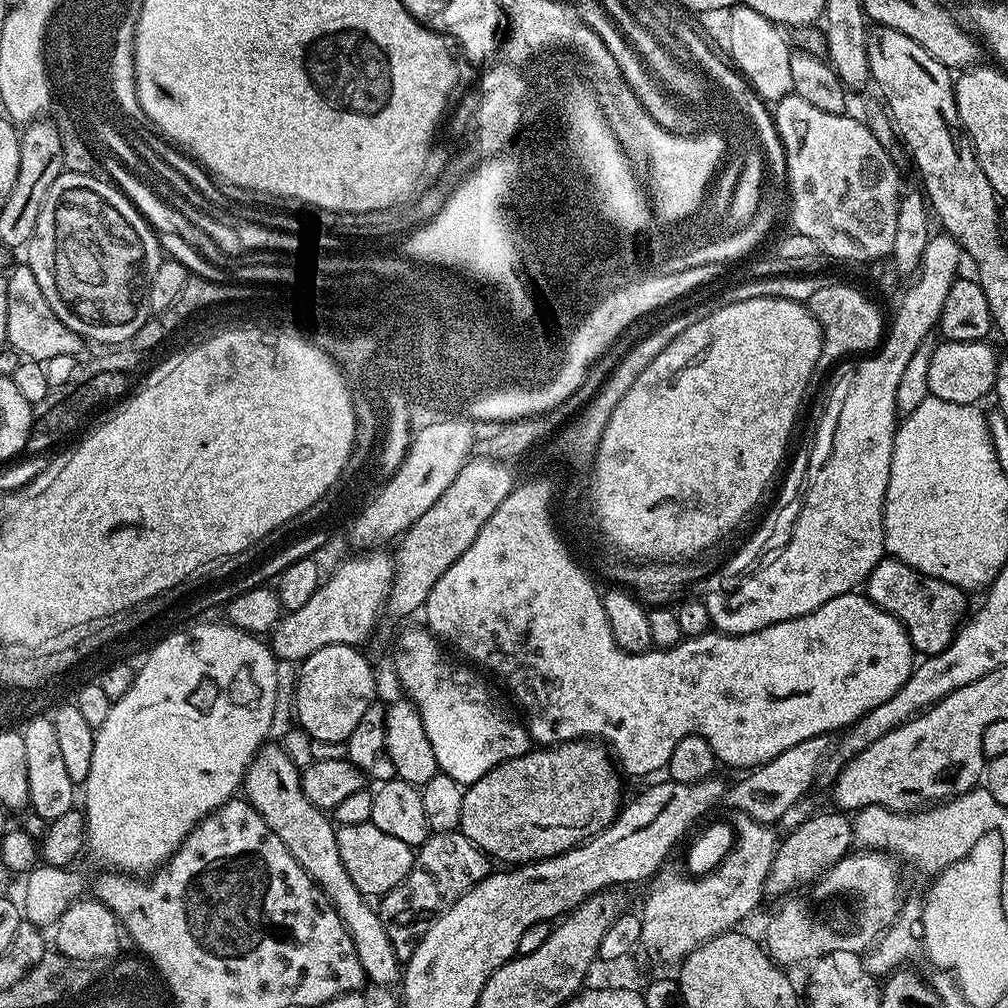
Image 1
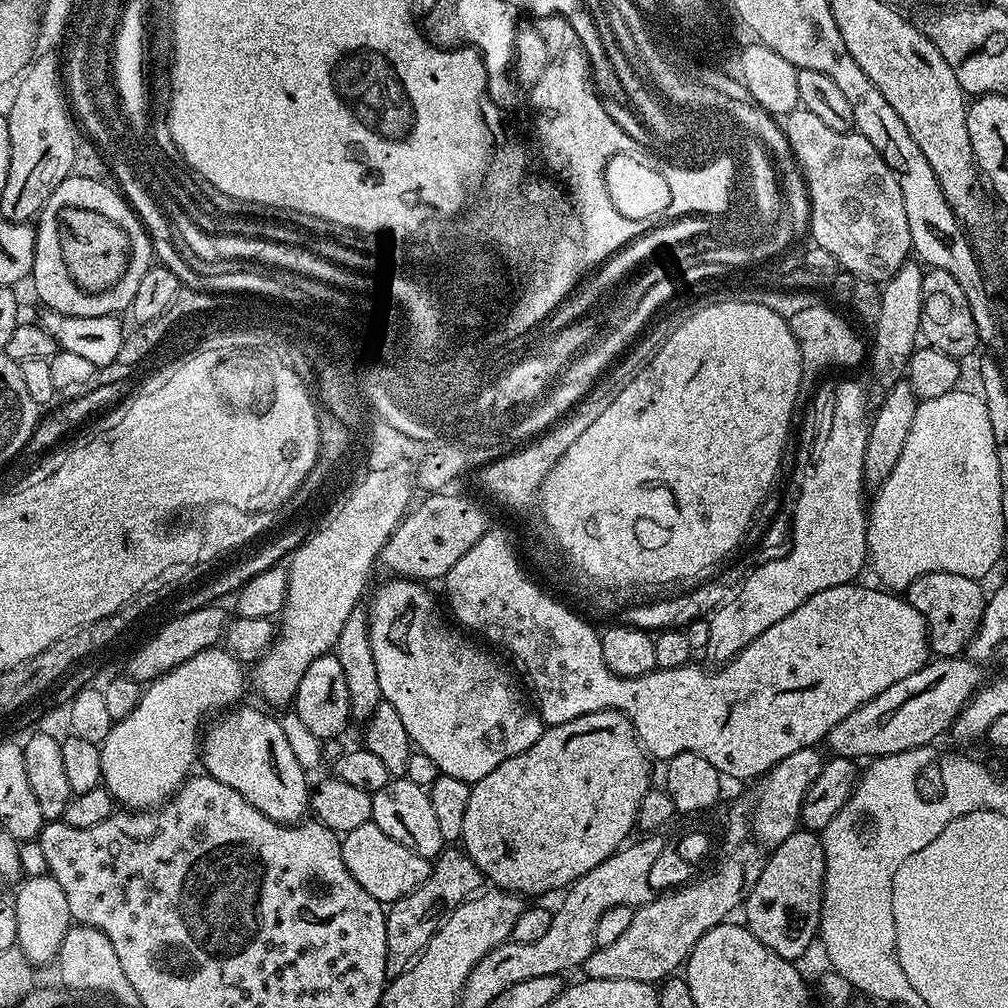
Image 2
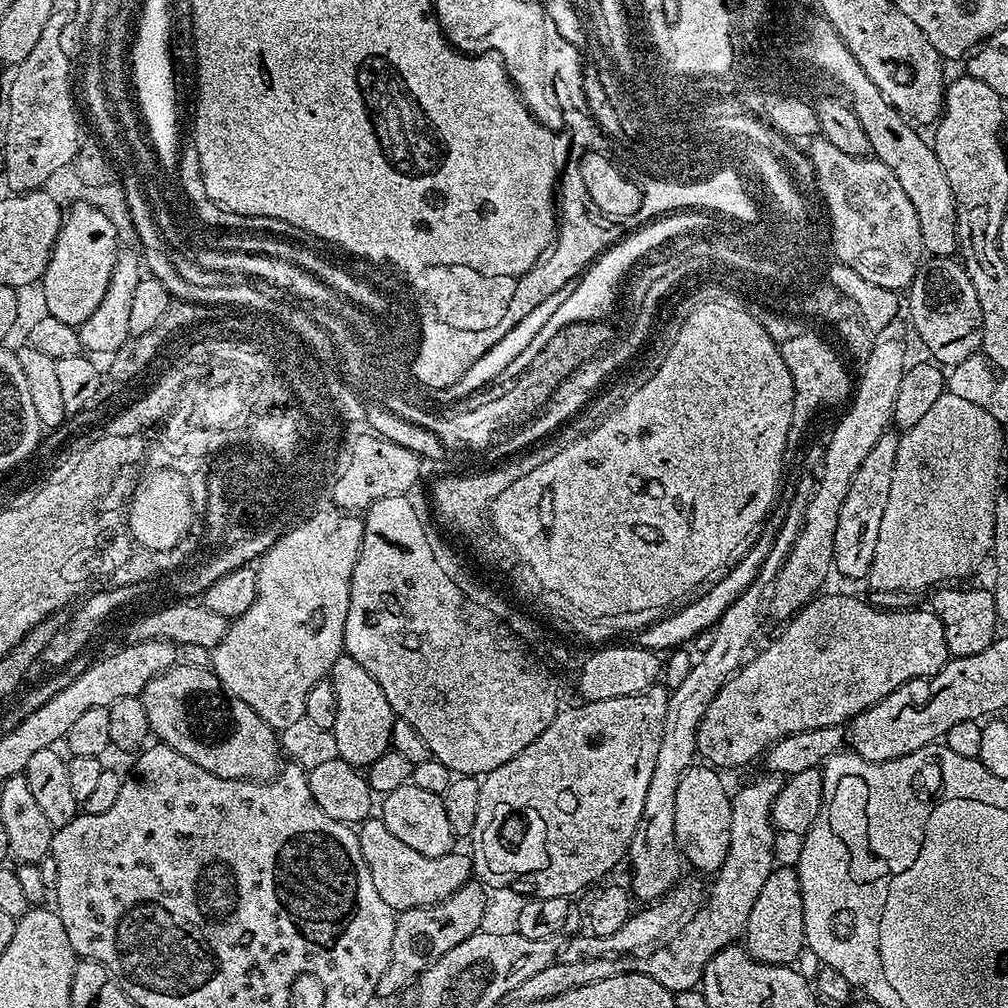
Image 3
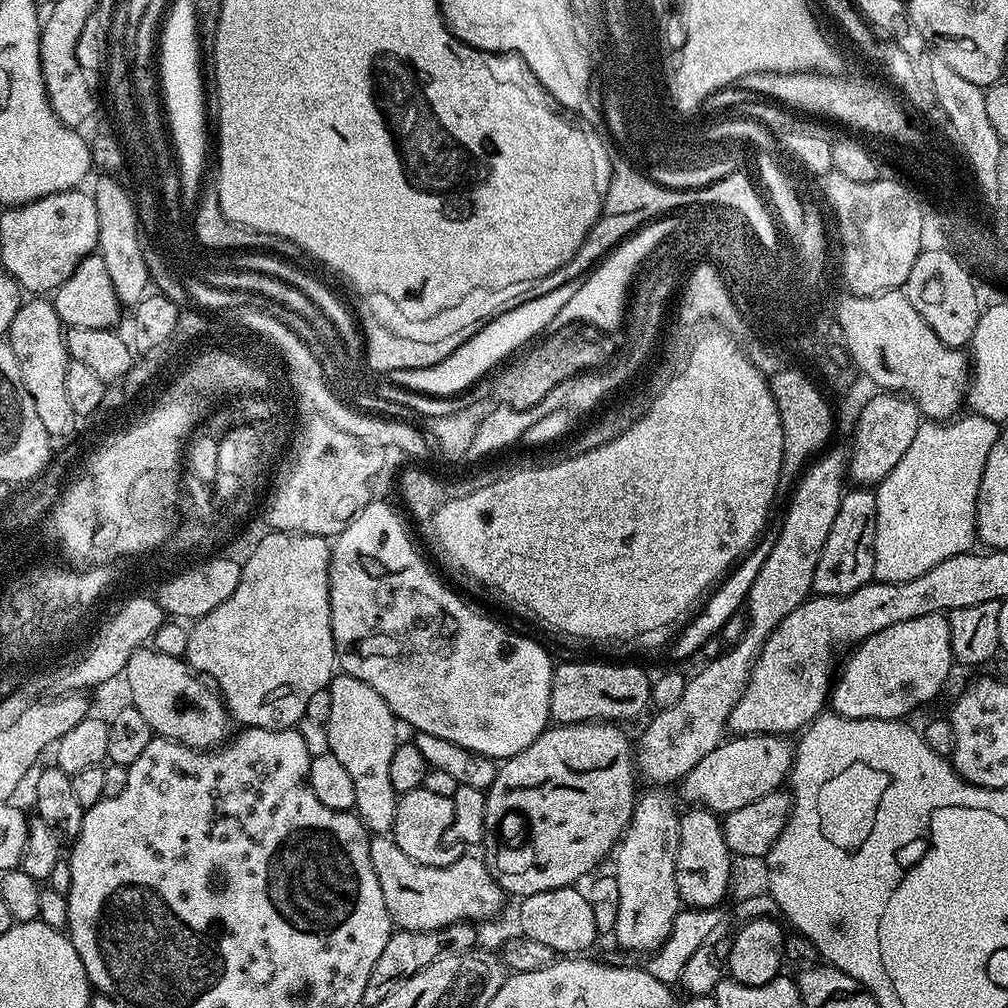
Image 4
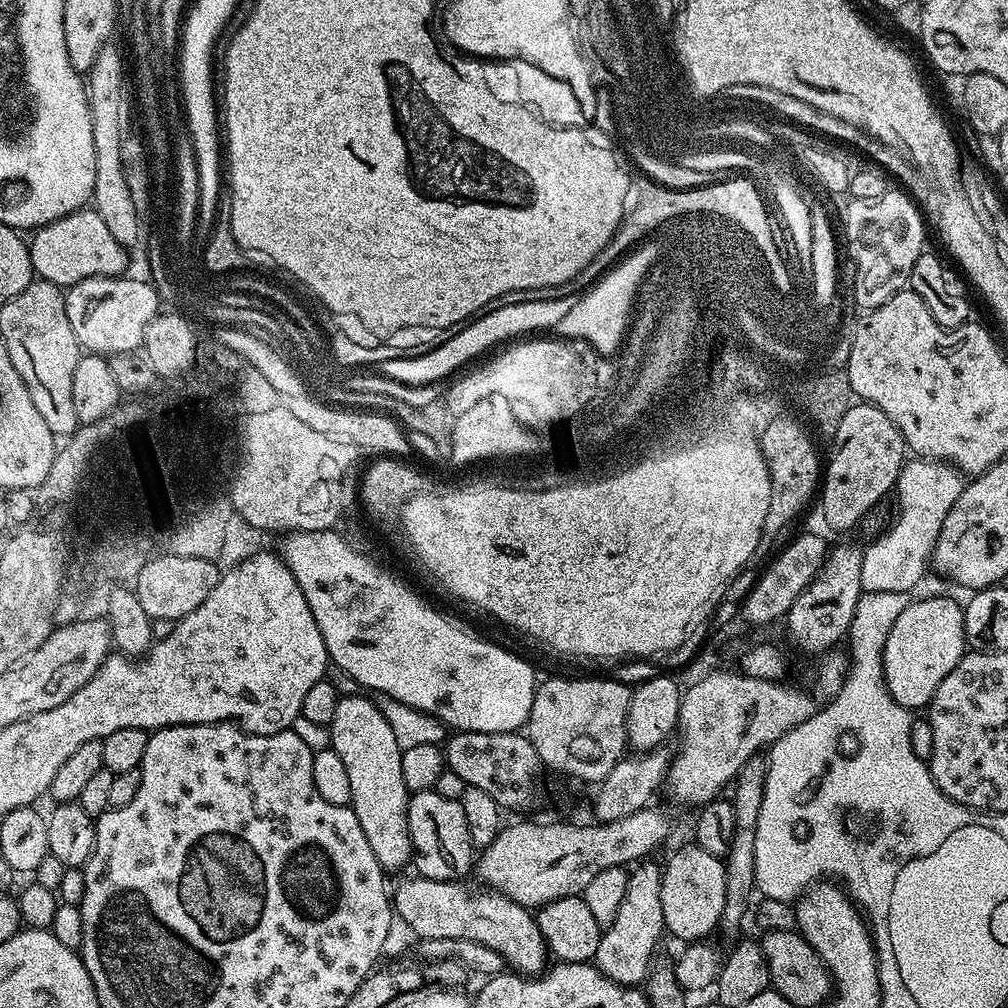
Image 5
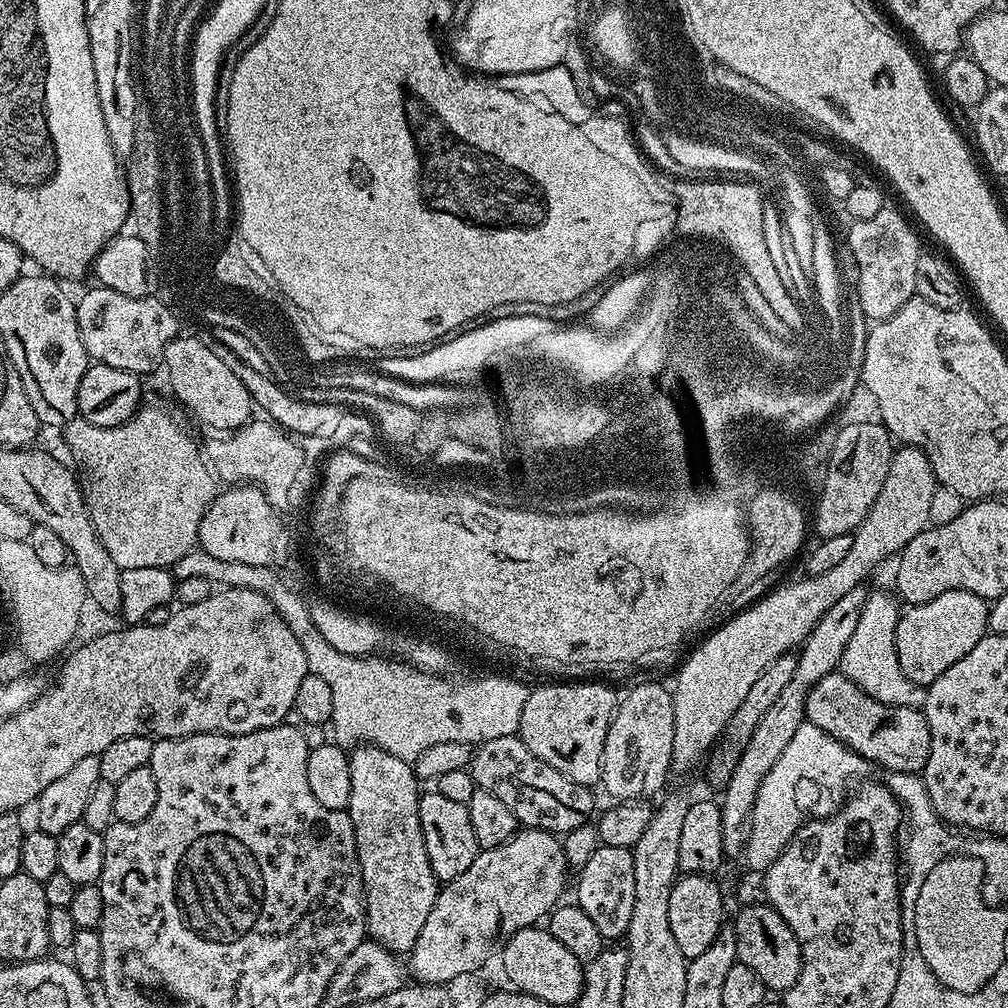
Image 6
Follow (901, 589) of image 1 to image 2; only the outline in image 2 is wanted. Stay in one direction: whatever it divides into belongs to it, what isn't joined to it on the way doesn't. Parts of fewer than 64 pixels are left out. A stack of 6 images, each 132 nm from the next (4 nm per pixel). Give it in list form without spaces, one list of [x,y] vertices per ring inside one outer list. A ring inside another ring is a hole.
[[[922,574],[906,589],[906,599],[910,606],[922,614],[928,627],[928,647],[937,657],[956,658],[967,649],[968,644],[980,631],[986,603],[985,585],[979,580],[971,580],[962,574]]]

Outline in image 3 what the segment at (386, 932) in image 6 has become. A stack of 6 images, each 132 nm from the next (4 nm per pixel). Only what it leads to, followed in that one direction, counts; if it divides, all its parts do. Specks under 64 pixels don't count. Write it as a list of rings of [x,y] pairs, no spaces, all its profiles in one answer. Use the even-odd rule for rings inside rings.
[[[346,654],[334,662],[330,679],[334,686],[334,698],[338,702],[334,726],[331,728],[334,742],[338,742],[338,757],[347,764],[353,764],[355,768],[367,769],[368,765],[382,758],[382,754],[390,751],[394,719],[390,702],[386,702],[382,686],[378,686],[378,682],[370,678],[370,673]]]

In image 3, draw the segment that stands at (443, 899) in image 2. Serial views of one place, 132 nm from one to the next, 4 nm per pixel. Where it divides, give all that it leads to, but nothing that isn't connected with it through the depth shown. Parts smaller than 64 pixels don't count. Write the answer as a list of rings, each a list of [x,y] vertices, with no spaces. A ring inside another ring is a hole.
[[[479,882],[463,884],[450,898],[430,906],[418,906],[399,913],[390,946],[390,962],[382,978],[378,978],[377,997],[396,996],[404,987],[415,985],[421,974],[446,950],[454,950],[458,942],[466,942],[475,932],[485,927],[484,915],[488,912],[489,889]]]

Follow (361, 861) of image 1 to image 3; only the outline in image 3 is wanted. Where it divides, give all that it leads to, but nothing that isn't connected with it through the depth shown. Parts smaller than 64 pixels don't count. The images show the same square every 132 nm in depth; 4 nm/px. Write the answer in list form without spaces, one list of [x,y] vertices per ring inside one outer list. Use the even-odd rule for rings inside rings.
[[[379,818],[365,820],[359,825],[356,837],[362,850],[362,858],[366,858],[368,869],[374,878],[374,887],[378,889],[382,902],[386,902],[386,906],[390,906],[397,914],[450,898],[450,894],[469,883],[473,875],[471,859],[465,853],[463,856],[460,850],[453,850],[438,858],[418,854],[418,850],[410,850],[406,842],[394,838],[394,834],[386,830],[384,821]]]

